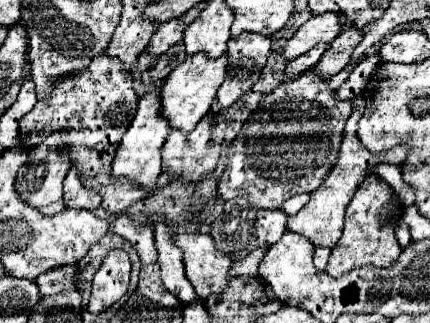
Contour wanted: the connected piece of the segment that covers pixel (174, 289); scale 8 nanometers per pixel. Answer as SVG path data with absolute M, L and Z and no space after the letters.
M155 224L155 246L159 252L159 264L161 264L161 278L165 288L187 306L189 302L199 300L191 282L185 276L183 268L183 254L181 250L171 242L173 230L167 224Z

